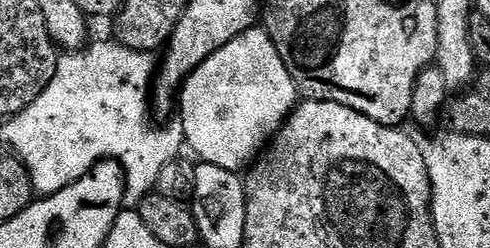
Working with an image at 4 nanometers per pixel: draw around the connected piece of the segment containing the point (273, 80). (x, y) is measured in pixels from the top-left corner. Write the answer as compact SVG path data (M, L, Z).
M252 29L229 41L188 76L185 82L187 100L183 99L181 103L183 131L187 134L188 145L200 155L198 158L202 162L238 172L239 167L246 168L268 146L269 140L297 106L295 80L286 73L270 75L270 71L280 70L280 67L279 51L270 35L266 30Z

